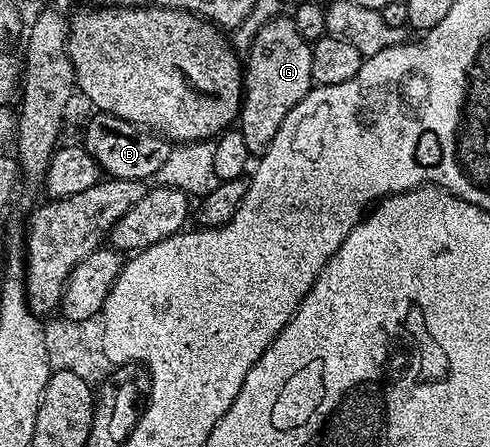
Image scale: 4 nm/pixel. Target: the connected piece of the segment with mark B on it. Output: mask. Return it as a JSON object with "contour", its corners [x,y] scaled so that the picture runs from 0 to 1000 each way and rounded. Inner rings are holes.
{"contour":[[[212,253],[192,255],[192,266],[173,284],[173,313],[169,327],[178,342],[186,342],[186,351],[208,385],[224,400],[284,400],[290,405],[310,403],[318,394],[320,383],[329,380],[333,365],[343,351],[349,331],[347,313],[335,302],[324,302],[316,293],[282,284],[278,275],[245,266],[233,257]]]}

